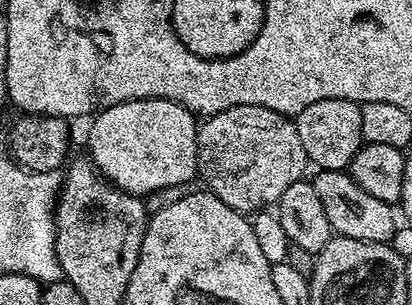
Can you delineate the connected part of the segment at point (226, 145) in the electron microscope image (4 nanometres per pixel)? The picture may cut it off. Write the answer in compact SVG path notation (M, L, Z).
M236 105L220 113L209 115L197 129L199 146L197 171L205 187L218 196L228 207L243 214L254 214L279 203L282 193L301 181L304 168L308 166L305 148L299 139L295 121L287 115L274 112L260 105Z

